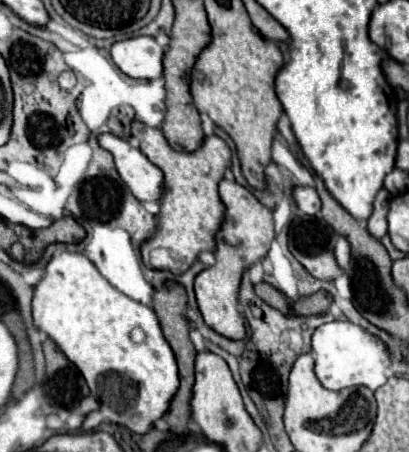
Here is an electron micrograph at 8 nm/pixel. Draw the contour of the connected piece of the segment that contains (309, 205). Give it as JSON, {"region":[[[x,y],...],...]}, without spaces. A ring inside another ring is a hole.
{"region":[[[294,186],[292,190],[294,194],[294,202],[296,202],[296,208],[304,214],[318,214],[320,210],[320,198],[316,194],[316,190],[312,186]]]}

